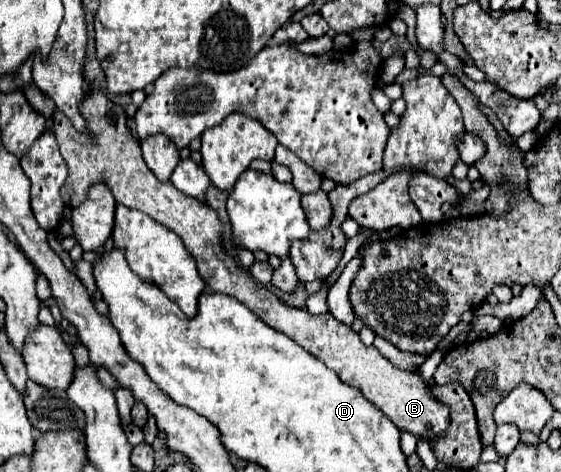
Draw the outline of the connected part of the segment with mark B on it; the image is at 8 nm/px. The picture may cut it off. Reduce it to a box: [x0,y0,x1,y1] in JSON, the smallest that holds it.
[49,89,449,439]

